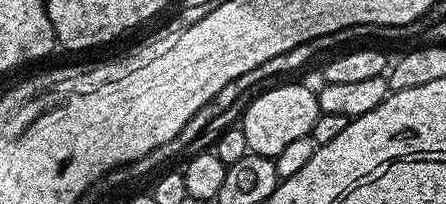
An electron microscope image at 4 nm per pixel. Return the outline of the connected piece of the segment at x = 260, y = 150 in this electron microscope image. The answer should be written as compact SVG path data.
M280 84L264 92L244 112L242 127L246 134L249 153L274 158L297 138L309 135L314 122L322 113L316 101L316 92L304 84Z

